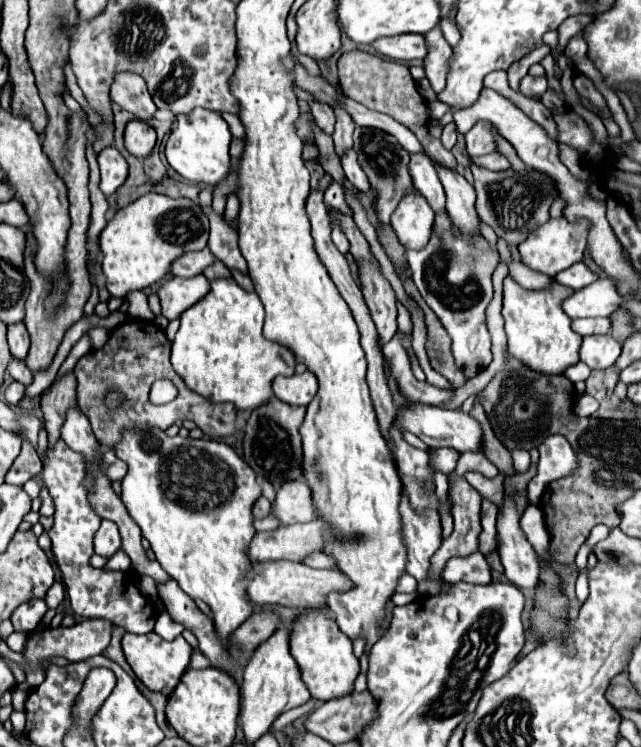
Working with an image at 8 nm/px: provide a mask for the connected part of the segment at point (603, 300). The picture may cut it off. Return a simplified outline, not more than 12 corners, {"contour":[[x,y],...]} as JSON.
{"contour":[[607,278],[575,290],[563,302],[571,320],[611,316],[621,306]]}

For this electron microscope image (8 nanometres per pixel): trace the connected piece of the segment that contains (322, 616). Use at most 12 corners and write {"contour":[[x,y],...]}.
{"contour":[[325,608],[293,620],[289,648],[313,698],[351,694],[359,660]]}

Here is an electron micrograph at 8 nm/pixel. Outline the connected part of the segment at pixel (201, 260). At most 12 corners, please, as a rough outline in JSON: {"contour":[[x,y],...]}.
{"contour":[[209,248],[187,252],[171,264],[171,276],[191,278],[215,262]]}

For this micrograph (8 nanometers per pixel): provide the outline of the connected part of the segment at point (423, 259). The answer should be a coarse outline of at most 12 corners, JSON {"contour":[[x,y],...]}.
{"contour":[[435,216],[405,254],[467,378],[491,362],[485,308],[497,254]]}

